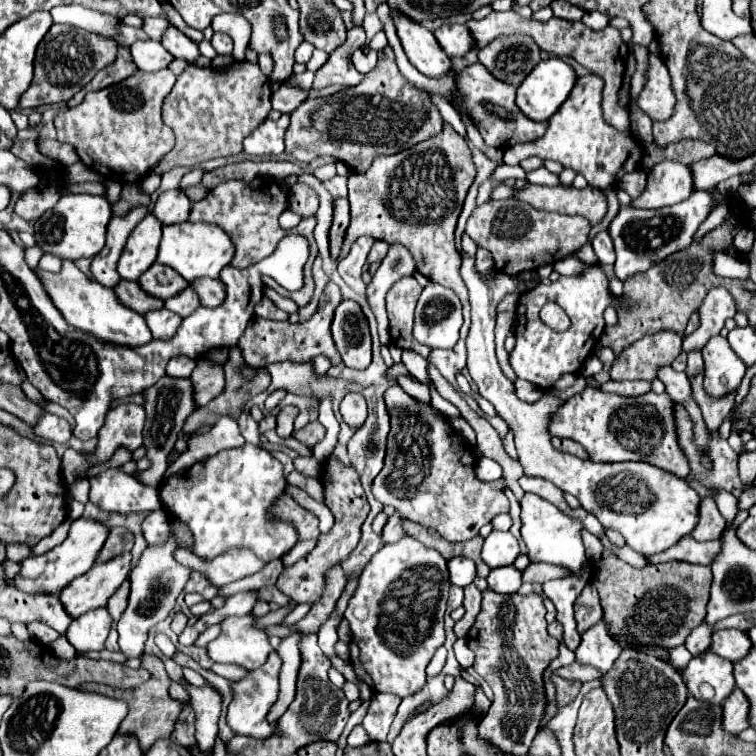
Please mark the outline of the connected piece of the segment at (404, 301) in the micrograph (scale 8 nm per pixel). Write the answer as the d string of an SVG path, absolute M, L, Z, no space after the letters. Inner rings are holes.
M413 277L399 279L387 293L387 317L389 317L389 333L391 343L401 349L409 349L419 353L421 357L429 355L429 347L421 345L413 339L413 311L421 293L421 285Z

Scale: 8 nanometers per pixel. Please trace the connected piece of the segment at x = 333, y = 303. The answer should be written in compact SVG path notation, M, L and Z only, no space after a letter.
M327 285L325 297L319 301L319 307L317 311L307 319L307 321L301 321L301 323L291 323L291 321L265 321L265 319L259 319L255 317L243 337L239 339L239 347L243 351L243 357L249 365L257 367L257 365L271 365L271 363L277 363L277 361L295 361L295 363L309 363L311 359L315 359L317 355L325 355L327 359L331 359L331 365L339 365L341 363L341 357L335 349L335 343L331 339L331 321L333 321L333 311L335 307L341 303L341 291L339 287L335 285L335 293L331 289L331 285Z

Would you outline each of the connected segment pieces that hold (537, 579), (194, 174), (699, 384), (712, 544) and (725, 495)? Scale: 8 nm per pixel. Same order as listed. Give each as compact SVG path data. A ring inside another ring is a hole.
M529 563L527 569L521 571L521 579L529 583L545 583L549 579L559 579L563 575L567 575L565 569L549 563Z
M191 169L187 175L183 175L183 179L181 179L181 183L179 183L179 189L183 191L183 189L187 189L187 187L191 187L191 185L197 185L197 183L201 181L203 173L205 173L205 171L201 171L201 169Z
M697 375L691 379L691 387L693 387L693 399L699 405L705 425L715 433L721 423L727 419L727 415L731 413L733 405L735 405L735 395L727 395L721 399L713 399L703 391L703 375Z
M683 537L679 543L675 543L671 549L657 553L657 555L649 555L651 563L663 563L663 561L687 561L687 563L699 563L699 565L711 565L711 561L715 561L715 557L719 555L721 549L721 541L705 541L699 543L693 537Z
M715 489L715 503L721 515L731 521L737 515L737 497L725 489Z

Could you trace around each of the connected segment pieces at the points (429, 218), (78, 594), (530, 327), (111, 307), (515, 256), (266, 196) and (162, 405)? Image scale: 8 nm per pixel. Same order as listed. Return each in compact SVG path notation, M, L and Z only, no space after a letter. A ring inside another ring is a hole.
M445 123L443 131L435 137L421 141L403 153L377 157L367 173L353 173L349 177L347 187L351 223L343 239L341 255L335 259L335 263L347 257L353 241L361 235L370 234L374 239L387 243L403 243L413 253L419 273L443 287L453 289L461 299L465 317L461 339L465 339L469 333L469 299L467 287L459 275L461 255L455 247L453 231L473 179L475 167L467 141L449 123Z
M123 553L103 565L91 567L83 577L71 581L59 595L69 617L77 619L87 611L105 607L109 597L127 579L131 567L131 553Z
M583 263L583 273L573 277L559 277L557 281L543 285L539 283L535 289L529 289L521 293L517 303L517 327L515 327L515 349L509 353L509 363L519 379L531 381L533 385L541 389L551 389L551 385L563 375L563 373L577 373L587 359L587 355L595 349L603 329L603 313L611 305L625 305L625 295L615 295L609 287L609 279L599 263ZM545 303L557 303L571 319L571 327L563 333L553 331L547 327L539 311Z
M65 261L61 273L47 273L43 269L35 269L35 275L41 281L43 289L47 291L47 295L51 297L53 305L61 311L67 323L75 325L77 329L93 333L103 341L117 343L117 345L131 345L131 347L147 345L153 339L143 315L125 309L119 301L115 301L117 297L113 289L107 289L97 281L93 281L91 277L87 277L73 261Z
M511 197L503 201L487 201L475 207L465 231L479 247L485 247L493 253L497 271L519 275L521 271L537 269L545 263L555 263L575 253L587 241L591 225L585 217L539 211Z
M257 177L253 179L251 183L243 183L243 181L223 181L219 183L215 189L209 191L209 195L201 201L195 201L191 205L191 213L189 213L189 221L205 221L205 223L215 223L219 225L233 241L235 245L235 257L231 261L233 267L239 267L239 269L245 269L245 267L251 267L255 265L257 261L269 257L279 241L287 235L301 235L309 241L309 263L307 263L307 273L305 273L305 285L299 289L299 291L287 291L283 289L281 285L277 285L273 279L269 279L269 287L275 289L279 295L283 297L289 297L293 299L297 305L307 305L307 301L311 299L313 295L313 289L315 289L315 283L313 283L313 277L311 277L311 265L317 257L317 245L315 245L315 239L313 239L313 227L315 227L315 219L303 219L295 229L281 229L279 225L279 215L287 209L289 205L289 197L287 197L287 191L273 179L267 179L267 177Z
M163 375L155 385L151 385L151 389L147 389L147 393L143 393L143 397L145 397L145 403L143 403L143 409L145 409L143 447L147 449L145 457L151 461L151 467L135 473L135 479L139 479L139 483L151 485L151 487L157 487L161 483L163 473L167 471L167 455L175 447L175 441L177 441L179 431L183 429L187 417L197 409L193 395L195 395L195 389L193 389L191 379L175 379L169 375Z

